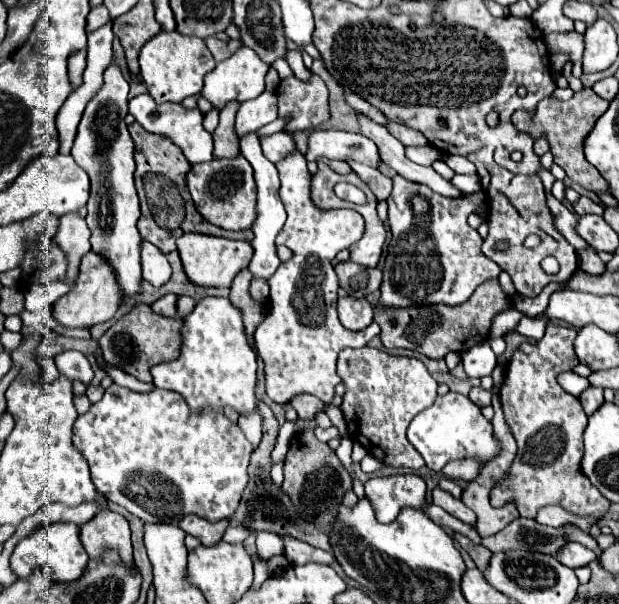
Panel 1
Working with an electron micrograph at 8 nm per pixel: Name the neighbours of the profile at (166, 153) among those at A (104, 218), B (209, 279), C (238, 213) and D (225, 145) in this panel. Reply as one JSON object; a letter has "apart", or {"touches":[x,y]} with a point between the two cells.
{"A":{"touches":[135,185]},"B":{"touches":[211,235]},"C":{"touches":[201,213]},"D":"apart"}

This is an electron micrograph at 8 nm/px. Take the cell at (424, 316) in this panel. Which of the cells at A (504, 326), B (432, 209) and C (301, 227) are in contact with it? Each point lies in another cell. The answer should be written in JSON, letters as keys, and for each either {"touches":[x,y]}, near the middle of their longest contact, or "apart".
{"A":{"touches":[495,317]},"B":{"touches":[438,303]},"C":{"touches":[378,325]}}

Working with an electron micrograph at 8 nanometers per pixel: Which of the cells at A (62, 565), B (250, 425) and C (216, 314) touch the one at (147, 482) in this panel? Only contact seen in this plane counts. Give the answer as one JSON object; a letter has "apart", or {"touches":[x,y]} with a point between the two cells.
{"A":"apart","B":{"touches":[244,435]},"C":{"touches":[187,401]}}

